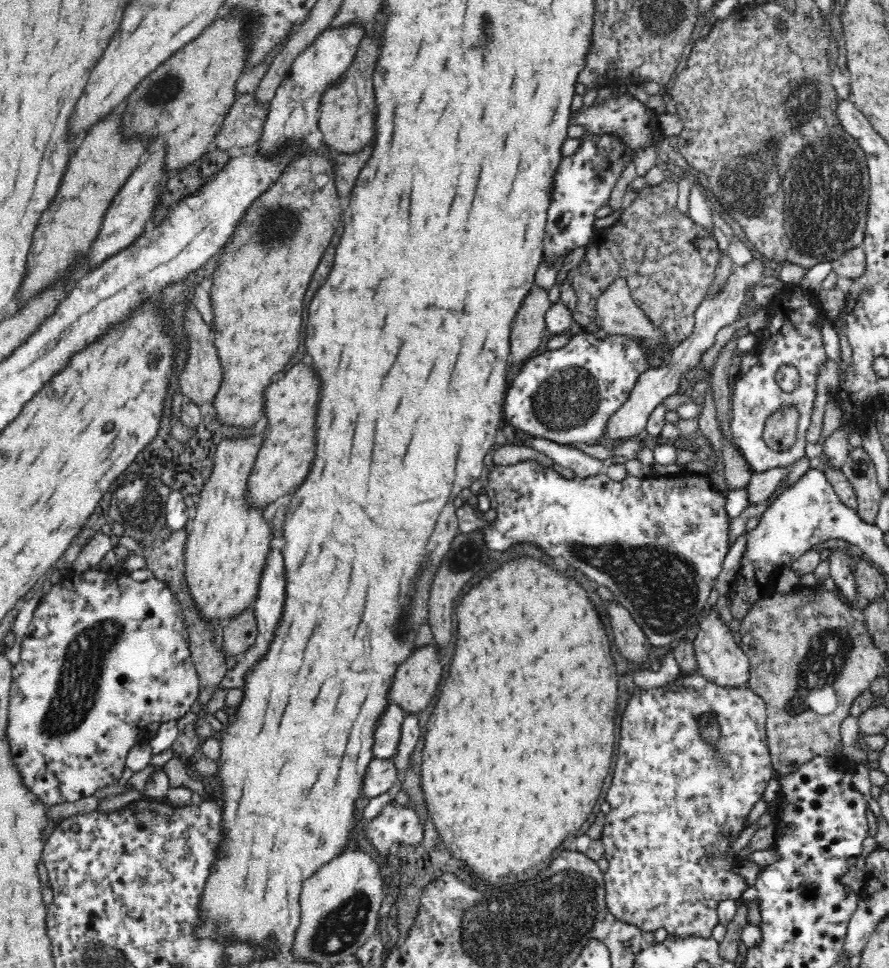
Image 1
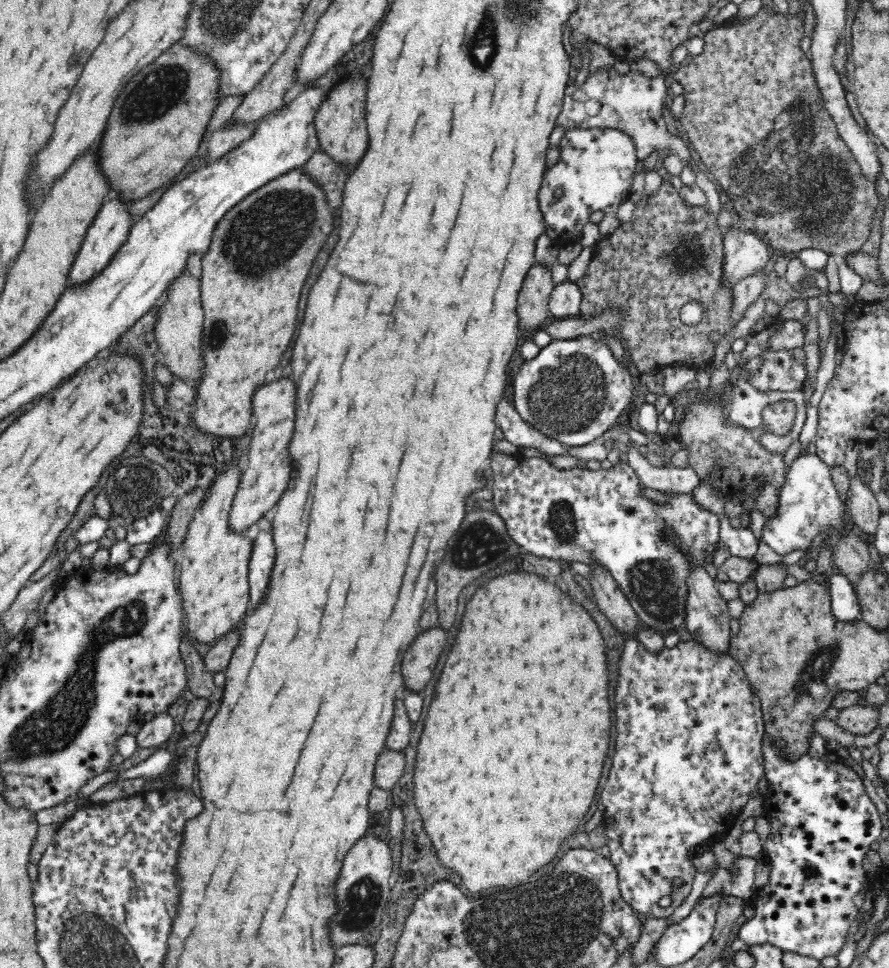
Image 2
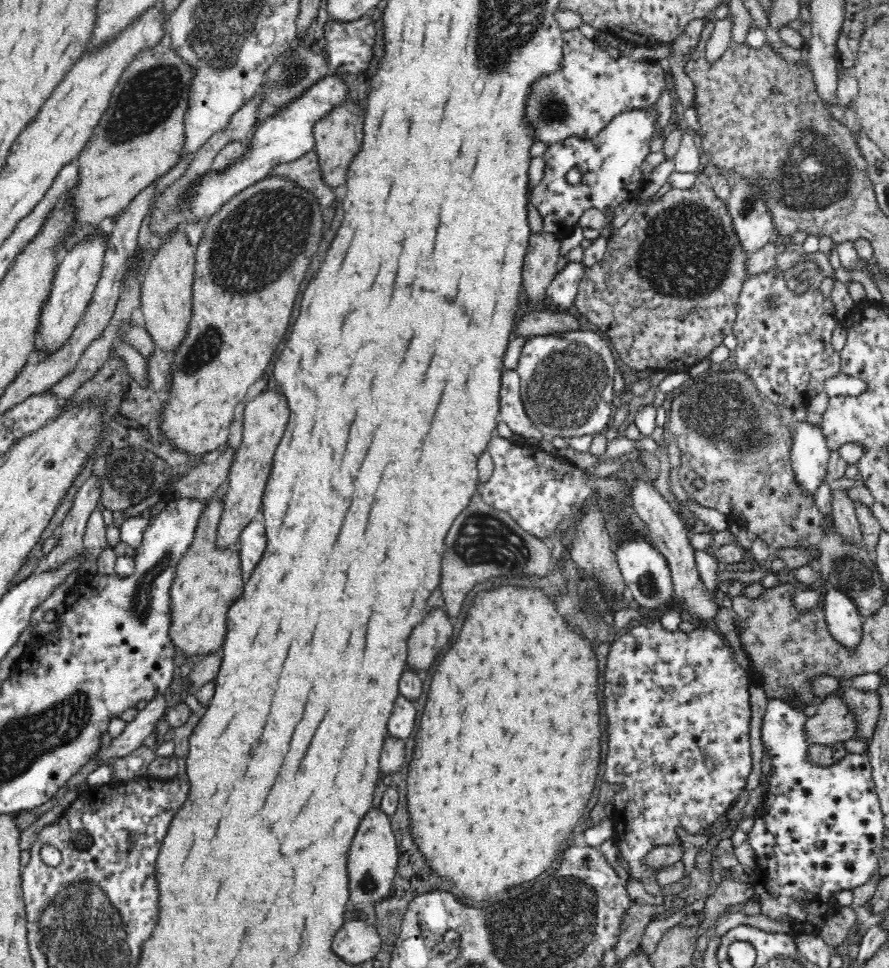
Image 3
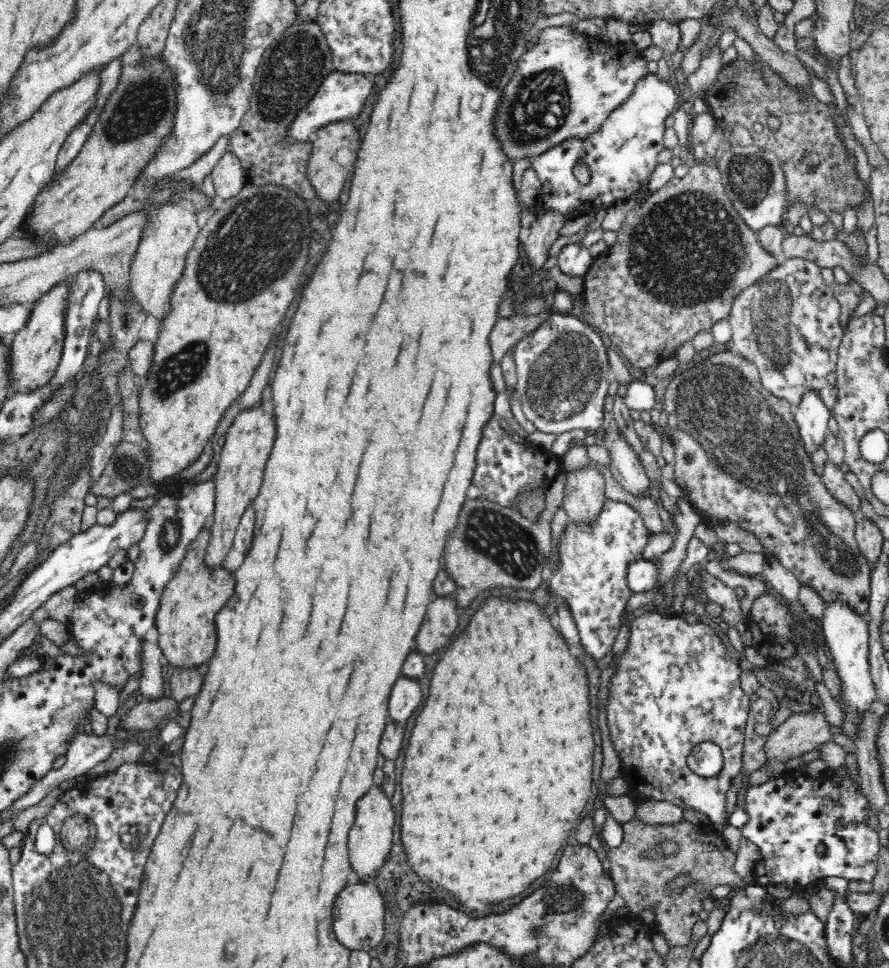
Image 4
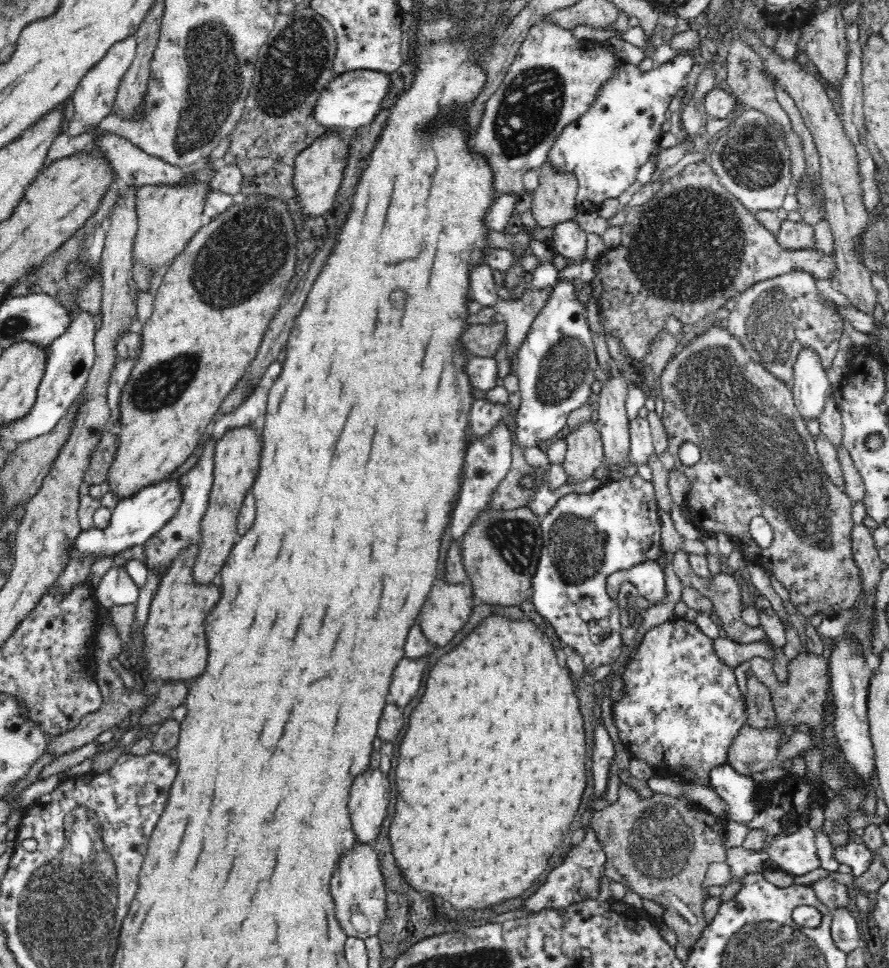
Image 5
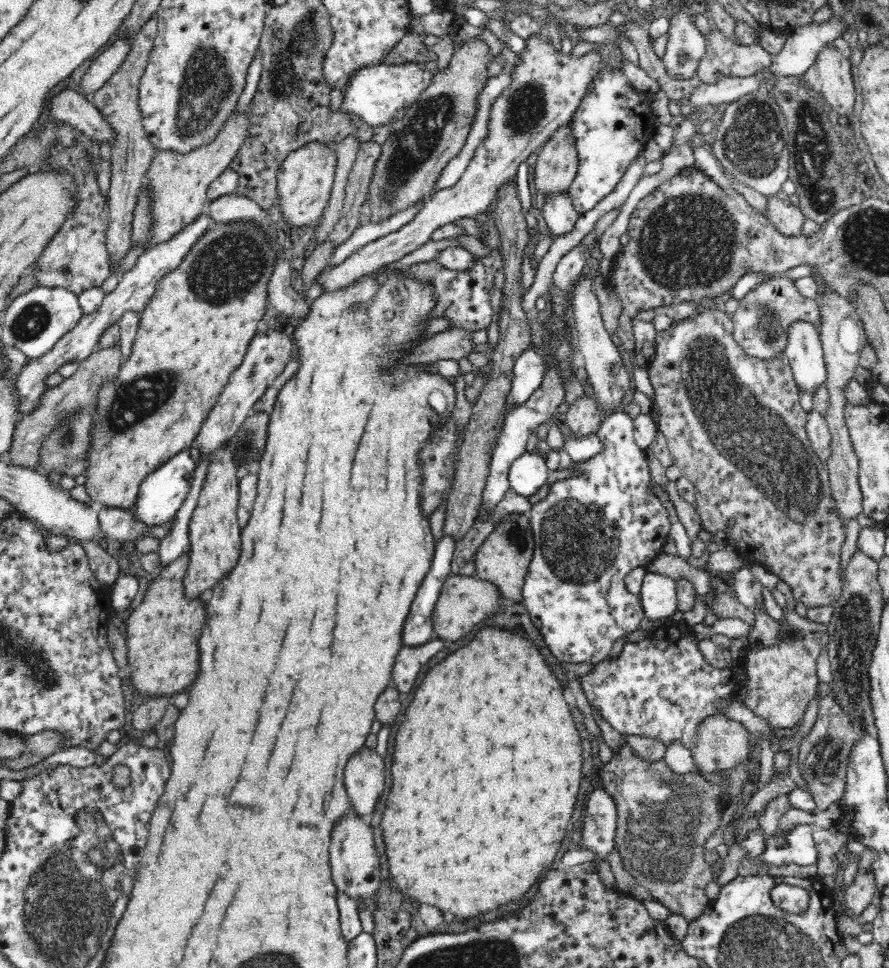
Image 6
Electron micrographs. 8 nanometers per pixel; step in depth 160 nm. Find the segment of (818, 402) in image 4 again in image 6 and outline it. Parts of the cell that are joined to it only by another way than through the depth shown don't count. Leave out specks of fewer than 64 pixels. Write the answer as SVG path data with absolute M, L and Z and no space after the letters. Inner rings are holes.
M806 321L792 323L787 332L788 344L784 356L787 358L792 371L792 377L799 394L813 395L823 384L827 384L827 368L823 357L823 348L819 338L819 330Z

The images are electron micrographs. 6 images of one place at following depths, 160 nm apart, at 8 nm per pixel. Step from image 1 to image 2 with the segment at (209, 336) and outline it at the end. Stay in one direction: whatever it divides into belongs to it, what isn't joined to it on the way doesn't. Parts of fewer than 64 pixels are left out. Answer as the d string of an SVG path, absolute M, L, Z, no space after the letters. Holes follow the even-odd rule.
M188 272L182 273L168 288L164 299L159 303L161 309L158 313L156 328L156 341L163 354L163 362L170 369L170 372L178 379L196 388L201 383L205 373L205 358L202 356L202 324L204 324L204 310L201 302L201 282L196 281Z

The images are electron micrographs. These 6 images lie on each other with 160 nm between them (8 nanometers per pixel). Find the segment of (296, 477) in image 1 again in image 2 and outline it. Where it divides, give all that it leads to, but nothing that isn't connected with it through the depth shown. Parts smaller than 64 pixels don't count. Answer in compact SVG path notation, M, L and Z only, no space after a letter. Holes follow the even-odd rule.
M282 378L262 385L252 399L253 415L258 418L249 445L248 465L242 473L230 509L229 523L236 532L246 531L262 516L271 514L281 499L294 472L289 444L295 429L296 386L290 378Z

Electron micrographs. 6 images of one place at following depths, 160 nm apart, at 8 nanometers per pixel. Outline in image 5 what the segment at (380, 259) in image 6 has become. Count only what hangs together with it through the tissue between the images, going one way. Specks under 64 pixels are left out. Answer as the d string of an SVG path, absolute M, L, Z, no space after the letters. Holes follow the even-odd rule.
M551 20L536 23L530 28L518 49L514 62L506 70L502 84L485 102L480 124L470 143L475 152L481 152L491 166L495 178L496 197L506 193L521 195L522 178L528 171L537 171L546 163L546 156L560 133L577 121L596 102L599 88L613 79L620 61L604 42L579 40L572 29L558 26Z

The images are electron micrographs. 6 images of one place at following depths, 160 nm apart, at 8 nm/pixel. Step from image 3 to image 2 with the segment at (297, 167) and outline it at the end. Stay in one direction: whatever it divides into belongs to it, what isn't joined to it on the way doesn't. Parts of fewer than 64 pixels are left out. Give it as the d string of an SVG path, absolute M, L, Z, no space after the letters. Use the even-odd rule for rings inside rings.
M322 150L316 151L303 168L324 189L328 204L332 208L340 208L345 182L354 168L350 168L349 164L339 164Z

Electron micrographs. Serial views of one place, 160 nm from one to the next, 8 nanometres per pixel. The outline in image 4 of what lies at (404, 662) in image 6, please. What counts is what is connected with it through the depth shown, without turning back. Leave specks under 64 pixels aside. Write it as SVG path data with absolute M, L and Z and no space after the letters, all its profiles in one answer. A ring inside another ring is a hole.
M400 678L394 688L392 688L392 696L390 696L390 718L396 720L398 724L406 726L408 718L416 712L416 708L422 702L422 694L420 694L420 684L408 678Z

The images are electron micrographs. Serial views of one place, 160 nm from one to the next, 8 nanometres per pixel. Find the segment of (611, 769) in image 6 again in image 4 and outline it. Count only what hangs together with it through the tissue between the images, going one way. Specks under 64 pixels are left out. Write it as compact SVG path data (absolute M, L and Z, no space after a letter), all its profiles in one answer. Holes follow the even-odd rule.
M635 816L627 823L621 824L624 830L624 840L618 848L610 849L610 875L615 882L617 894L622 896L625 904L636 914L639 914L646 906L655 910L655 924L658 926L660 934L670 949L675 947L688 947L692 942L692 928L698 922L698 913L702 912L702 900L712 896L712 890L720 885L728 885L732 894L742 890L747 886L747 882L734 870L734 863L737 854L728 848L721 833L714 831L711 826L703 827L699 836L696 834L692 824L683 820L678 824L658 825L656 827L647 825L639 821ZM680 872L690 874L690 878L696 882L695 885L686 887L679 893L679 889L668 893L665 885L669 880L676 878Z

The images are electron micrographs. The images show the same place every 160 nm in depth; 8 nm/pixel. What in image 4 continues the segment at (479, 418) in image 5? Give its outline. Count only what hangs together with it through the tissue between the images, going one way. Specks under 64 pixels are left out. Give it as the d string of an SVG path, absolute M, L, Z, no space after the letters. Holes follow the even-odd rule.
M492 415L483 428L483 437L478 445L473 484L484 500L512 509L523 516L521 504L527 496L534 493L545 494L549 484L564 472L562 459L563 457L550 450L533 444L515 442L509 432L500 427L496 416Z

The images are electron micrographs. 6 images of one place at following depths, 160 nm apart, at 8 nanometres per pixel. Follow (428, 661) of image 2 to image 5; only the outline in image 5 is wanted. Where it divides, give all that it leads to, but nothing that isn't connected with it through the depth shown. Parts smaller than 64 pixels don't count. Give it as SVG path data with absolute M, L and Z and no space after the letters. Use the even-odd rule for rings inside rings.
M442 574L433 586L418 622L426 639L444 646L468 622L476 602L470 585L444 582Z

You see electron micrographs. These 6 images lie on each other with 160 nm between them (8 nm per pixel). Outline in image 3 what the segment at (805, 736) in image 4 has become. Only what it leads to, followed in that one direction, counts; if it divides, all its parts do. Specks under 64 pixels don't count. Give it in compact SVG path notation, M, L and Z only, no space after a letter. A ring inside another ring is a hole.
M832 695L818 706L818 714L808 718L805 731L812 745L833 745L838 742L858 738L856 715L841 700L840 696Z

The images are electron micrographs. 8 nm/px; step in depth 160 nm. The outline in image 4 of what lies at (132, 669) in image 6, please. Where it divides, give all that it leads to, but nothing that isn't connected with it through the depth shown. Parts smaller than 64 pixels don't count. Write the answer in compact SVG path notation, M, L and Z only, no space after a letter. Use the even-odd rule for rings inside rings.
M204 526L198 538L190 543L184 560L162 593L155 620L158 642L164 658L168 658L172 666L181 669L207 665L212 658L217 647L215 620L218 611L224 608L228 598L234 594L236 586L236 580L230 578L233 571L226 569L223 564L210 568L205 563L210 531L211 526Z

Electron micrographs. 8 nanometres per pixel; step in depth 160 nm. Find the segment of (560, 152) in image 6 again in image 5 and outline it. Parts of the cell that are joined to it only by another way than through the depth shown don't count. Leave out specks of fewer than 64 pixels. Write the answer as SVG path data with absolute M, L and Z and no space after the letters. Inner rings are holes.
M544 163L538 170L540 182L534 192L532 213L538 227L554 228L556 224L574 220L577 207L578 183L574 175L560 175Z

